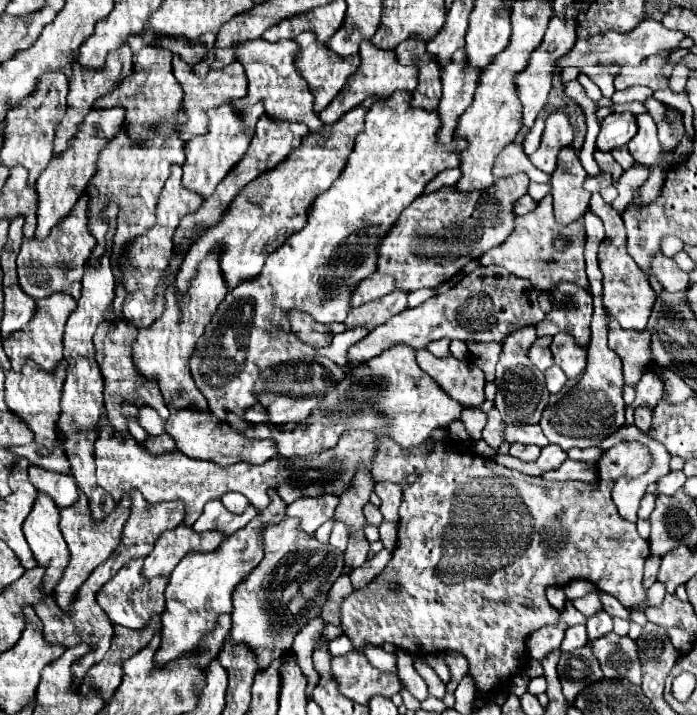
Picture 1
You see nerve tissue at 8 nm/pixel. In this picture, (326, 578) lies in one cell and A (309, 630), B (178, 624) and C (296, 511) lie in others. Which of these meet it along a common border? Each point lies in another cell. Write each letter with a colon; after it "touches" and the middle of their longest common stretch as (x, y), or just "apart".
A: touches (300, 629)
B: touches (256, 565)
C: touches (296, 526)

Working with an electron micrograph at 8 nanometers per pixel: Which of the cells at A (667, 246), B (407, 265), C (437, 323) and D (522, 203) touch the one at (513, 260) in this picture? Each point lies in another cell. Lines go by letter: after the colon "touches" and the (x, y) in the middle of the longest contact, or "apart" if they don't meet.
A: apart
B: touches (503, 240)
C: touches (512, 274)
D: touches (529, 212)

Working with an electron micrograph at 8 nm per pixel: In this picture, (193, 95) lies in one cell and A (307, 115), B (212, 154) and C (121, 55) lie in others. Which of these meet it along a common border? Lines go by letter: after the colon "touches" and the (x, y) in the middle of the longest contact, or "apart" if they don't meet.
A: touches (246, 78)
B: touches (208, 119)
C: apart

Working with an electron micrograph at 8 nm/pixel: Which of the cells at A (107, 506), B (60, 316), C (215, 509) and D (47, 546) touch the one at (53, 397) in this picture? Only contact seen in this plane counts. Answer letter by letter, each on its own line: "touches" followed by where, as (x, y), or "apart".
A: touches (60, 396)
B: touches (38, 366)
C: apart
D: apart

